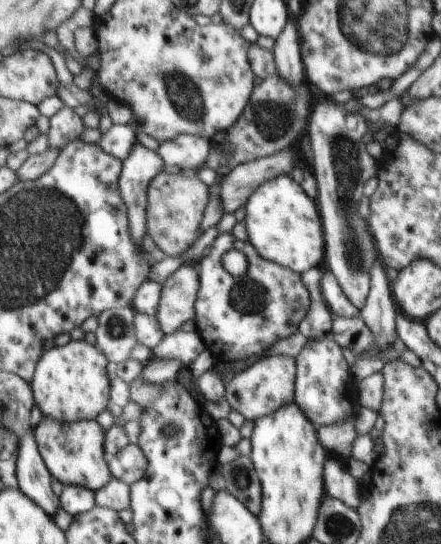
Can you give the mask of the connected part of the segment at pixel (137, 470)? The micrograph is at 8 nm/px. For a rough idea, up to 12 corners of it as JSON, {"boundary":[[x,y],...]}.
{"boundary":[[138,444],[108,459],[113,478],[132,486],[148,461]]}

